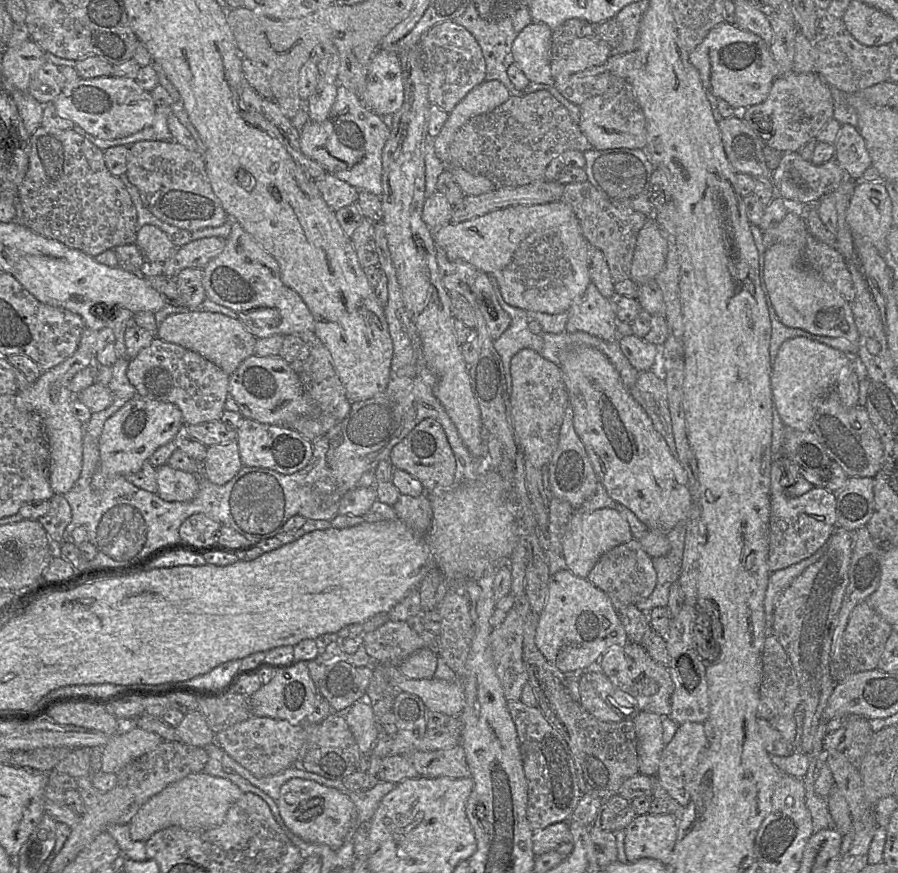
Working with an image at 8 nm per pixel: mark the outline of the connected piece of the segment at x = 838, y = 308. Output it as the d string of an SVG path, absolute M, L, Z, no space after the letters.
M775 244L759 255L760 285L781 323L813 335L844 338L859 348L860 337L851 305L838 291L803 262L802 250L795 245Z

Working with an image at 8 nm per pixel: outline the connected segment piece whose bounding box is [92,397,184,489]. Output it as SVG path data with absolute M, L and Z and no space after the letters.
M136 397L124 404L105 422L98 438L99 465L92 477L93 488L103 488L108 478L139 471L158 448L173 442L182 426L182 412L172 403Z

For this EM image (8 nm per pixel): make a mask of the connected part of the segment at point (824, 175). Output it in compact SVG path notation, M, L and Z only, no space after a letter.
M784 152L779 165L771 172L770 180L775 188L776 196L797 204L807 204L817 203L824 195L833 193L845 179L851 178L834 159L823 165L814 165L810 161L803 160L797 152Z

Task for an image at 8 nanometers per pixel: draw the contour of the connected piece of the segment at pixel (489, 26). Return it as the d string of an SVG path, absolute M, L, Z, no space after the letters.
M471 3L466 11L461 16L455 18L453 22L464 27L469 33L471 33L479 44L486 66L485 81L500 81L512 96L518 97L535 92L538 89L538 84L530 82L523 91L519 91L512 84L507 75L508 67L514 63L512 45L518 35L513 28L511 18L506 18L496 23L486 21L479 16L475 5Z

